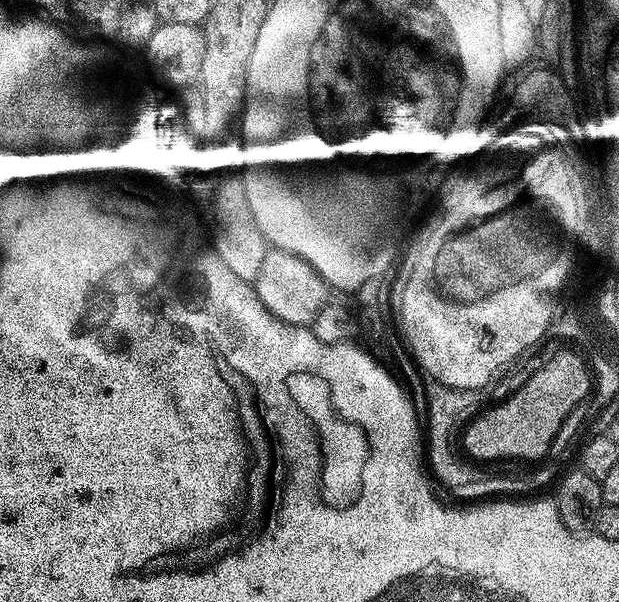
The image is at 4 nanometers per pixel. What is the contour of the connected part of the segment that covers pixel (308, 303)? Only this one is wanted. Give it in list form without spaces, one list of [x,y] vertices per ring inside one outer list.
[[[270,250],[262,258],[258,278],[254,282],[256,297],[271,316],[284,324],[310,326],[321,310],[330,303],[328,283],[307,262],[285,252]]]

